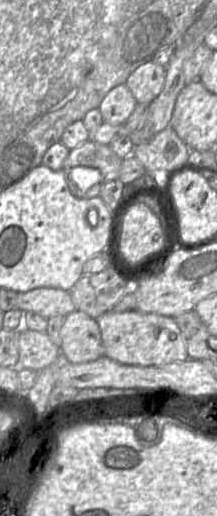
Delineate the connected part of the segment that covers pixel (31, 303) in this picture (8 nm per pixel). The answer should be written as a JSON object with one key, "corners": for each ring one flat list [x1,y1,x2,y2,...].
{"corners":[[39,287,18,293,16,309,34,312,45,319,66,317,76,310,70,291,51,287]]}

